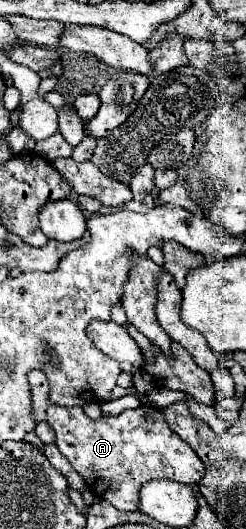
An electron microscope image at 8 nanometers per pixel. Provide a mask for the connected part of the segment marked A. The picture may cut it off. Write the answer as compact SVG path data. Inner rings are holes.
M41 369L29 371L27 383L31 387L33 419L53 427L57 449L69 459L89 489L117 509L139 511L139 491L147 481L171 479L195 485L201 479L203 463L199 457L191 457L191 447L171 431L161 409L141 405L115 417L99 417L93 421L81 407L57 407L57 403L49 399L49 383Z

